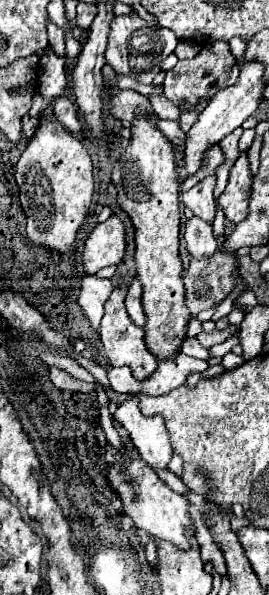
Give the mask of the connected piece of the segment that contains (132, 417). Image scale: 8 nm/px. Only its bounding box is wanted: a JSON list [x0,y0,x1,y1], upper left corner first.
[112,393,172,469]

